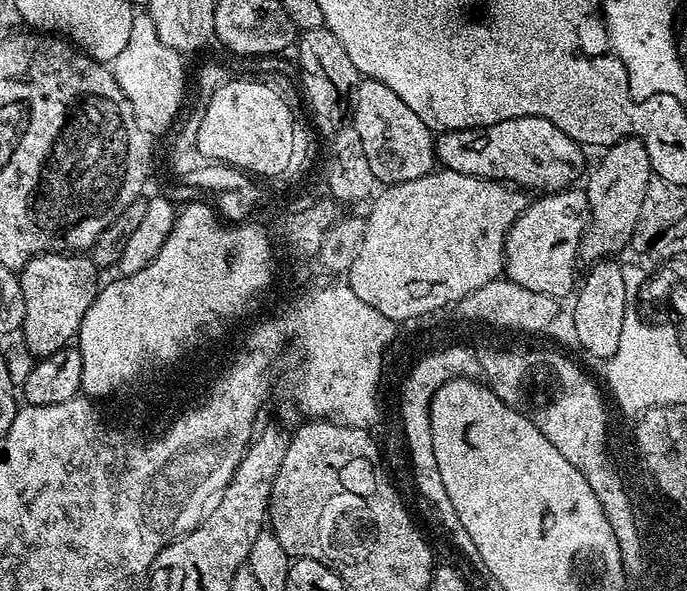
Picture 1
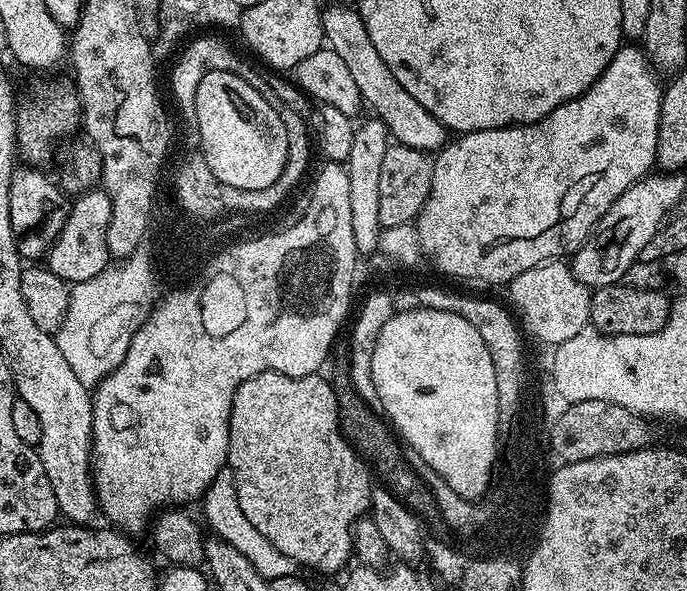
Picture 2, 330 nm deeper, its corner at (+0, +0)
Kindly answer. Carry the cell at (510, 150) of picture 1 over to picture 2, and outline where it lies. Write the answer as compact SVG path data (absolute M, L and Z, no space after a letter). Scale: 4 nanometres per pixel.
M332 4L328 8L327 5L321 11L320 17L327 47L332 48L334 54L338 54L338 58L342 58L342 63L350 69L350 74L360 91L361 101L367 107L369 104L372 107L371 115L388 127L389 137L395 143L410 146L414 150L422 150L429 154L439 153L449 139L448 129L442 126L442 122L438 122L438 118L434 118L434 114L430 114L430 110L426 110L426 106L418 102L418 98L414 98L414 94L410 94L410 90L402 87L402 82L398 82L394 74L390 74L374 42L370 42L370 34L366 34L366 22L362 22L355 7Z

